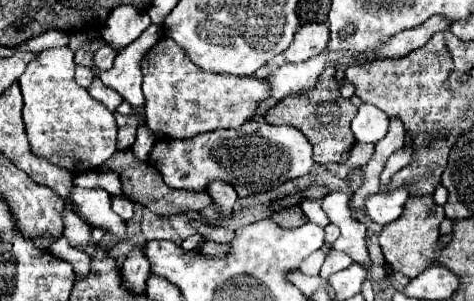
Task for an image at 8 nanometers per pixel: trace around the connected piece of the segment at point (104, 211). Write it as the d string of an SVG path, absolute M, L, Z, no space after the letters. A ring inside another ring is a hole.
M73 185L71 187L71 205L77 215L87 221L93 229L103 229L117 239L127 237L127 221L123 221L113 209L111 209L111 195L101 189L83 189Z

